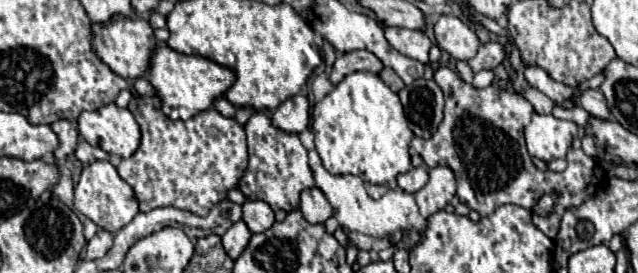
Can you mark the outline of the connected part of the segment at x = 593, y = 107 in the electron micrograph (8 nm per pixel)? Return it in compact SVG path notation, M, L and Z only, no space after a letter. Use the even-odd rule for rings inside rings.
M586 89L582 93L574 93L570 99L574 99L576 105L580 105L582 109L586 109L590 115L594 115L598 119L610 117L610 111L606 107L606 99L598 89Z

